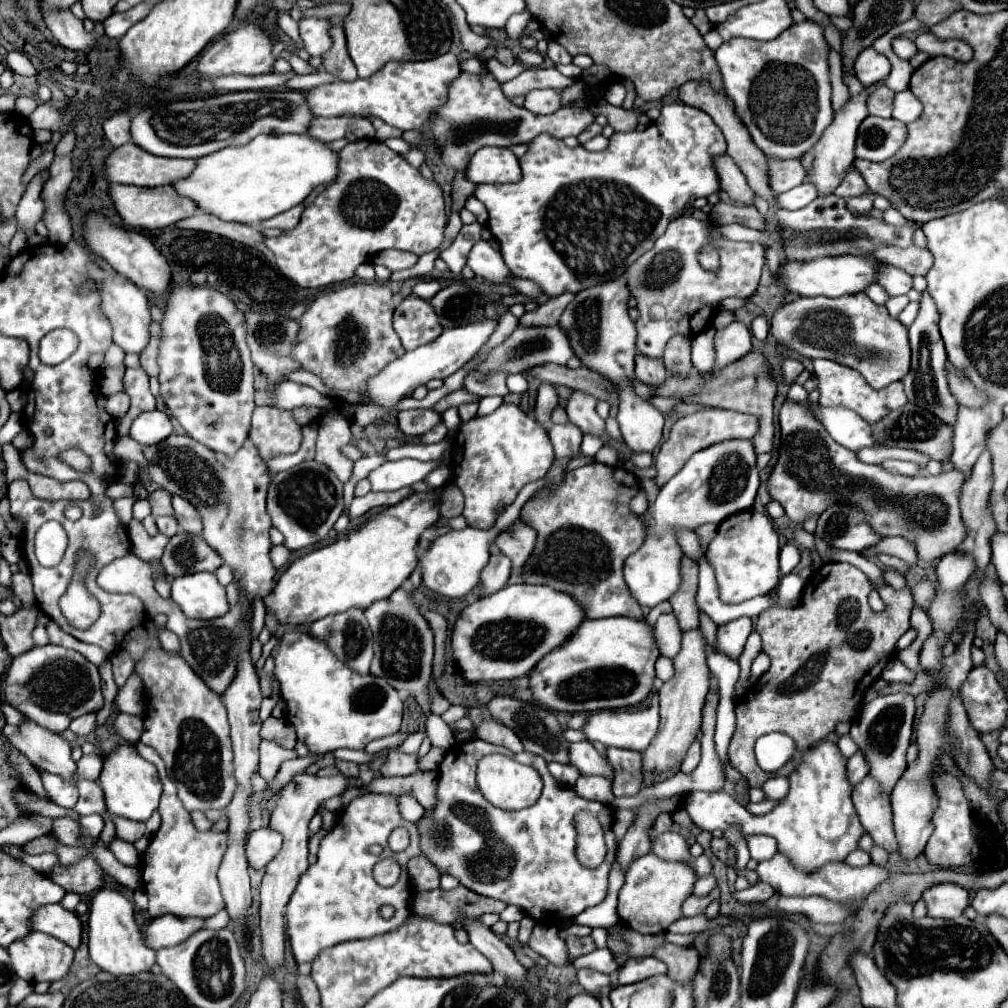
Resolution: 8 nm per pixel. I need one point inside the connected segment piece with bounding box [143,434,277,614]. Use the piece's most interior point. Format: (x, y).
(229, 492)

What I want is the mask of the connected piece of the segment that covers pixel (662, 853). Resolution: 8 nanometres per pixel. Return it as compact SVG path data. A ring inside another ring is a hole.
M665 832L653 840L653 854L669 862L689 862L689 846L685 838L677 832Z

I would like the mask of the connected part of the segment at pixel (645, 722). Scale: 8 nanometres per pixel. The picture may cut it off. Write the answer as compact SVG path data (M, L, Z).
M655 693L652 697L651 708L647 710L597 710L587 714L585 726L581 728L581 732L585 734L585 738L589 742L601 742L605 746L613 746L613 748L625 748L625 750L637 750L643 752L647 750L649 742L653 740L655 732L659 726L659 697Z

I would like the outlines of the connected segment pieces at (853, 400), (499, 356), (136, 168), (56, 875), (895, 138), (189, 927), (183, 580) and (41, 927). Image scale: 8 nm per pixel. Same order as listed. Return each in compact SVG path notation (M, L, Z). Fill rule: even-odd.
M815 360L815 376L819 382L817 390L821 394L819 396L821 406L847 406L847 408L855 410L869 424L881 420L891 410L897 410L903 404L907 404L907 396L903 392L903 382L893 382L883 390L873 390L857 370L837 364L833 360Z
M517 326L517 330L501 344L497 346L485 362L481 362L473 372L467 374L465 378L465 390L471 390L473 394L479 396L507 396L509 388L505 386L505 378L507 374L515 372L515 370L529 370L533 366L545 363L557 363L565 365L569 358L574 356L569 340L565 336L565 332L559 326L549 326L549 328L523 328Z
M129 142L111 152L111 156L105 162L105 172L107 172L109 182L119 182L119 184L123 182L123 184L155 188L155 186L175 184L177 180L187 178L191 174L191 170L195 168L195 162L197 162L195 159L159 158L159 156L147 154L147 150L139 150L139 146Z
M91 856L83 858L71 868L63 868L61 864L57 864L51 874L51 880L63 886L67 892L77 892L77 894L93 894L105 884L103 870Z
M867 116L859 126L855 156L871 162L883 162L903 146L905 138L907 128L899 120Z
M159 916L143 928L147 946L159 950L163 946L175 946L191 938L191 934L203 928L203 918L179 918L179 916Z
M195 572L175 578L171 598L181 606L187 618L219 618L229 612L225 586L221 586L213 572Z
M61 904L39 906L31 916L31 928L63 940L71 948L81 944L81 922L75 912L65 910Z

